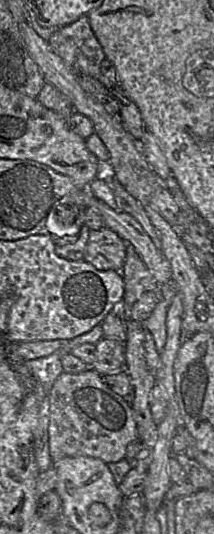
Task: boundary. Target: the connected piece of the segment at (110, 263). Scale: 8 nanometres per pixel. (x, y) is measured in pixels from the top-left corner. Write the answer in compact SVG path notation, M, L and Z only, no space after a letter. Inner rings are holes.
M109 228L90 231L83 260L101 271L121 271L126 248L126 242Z

